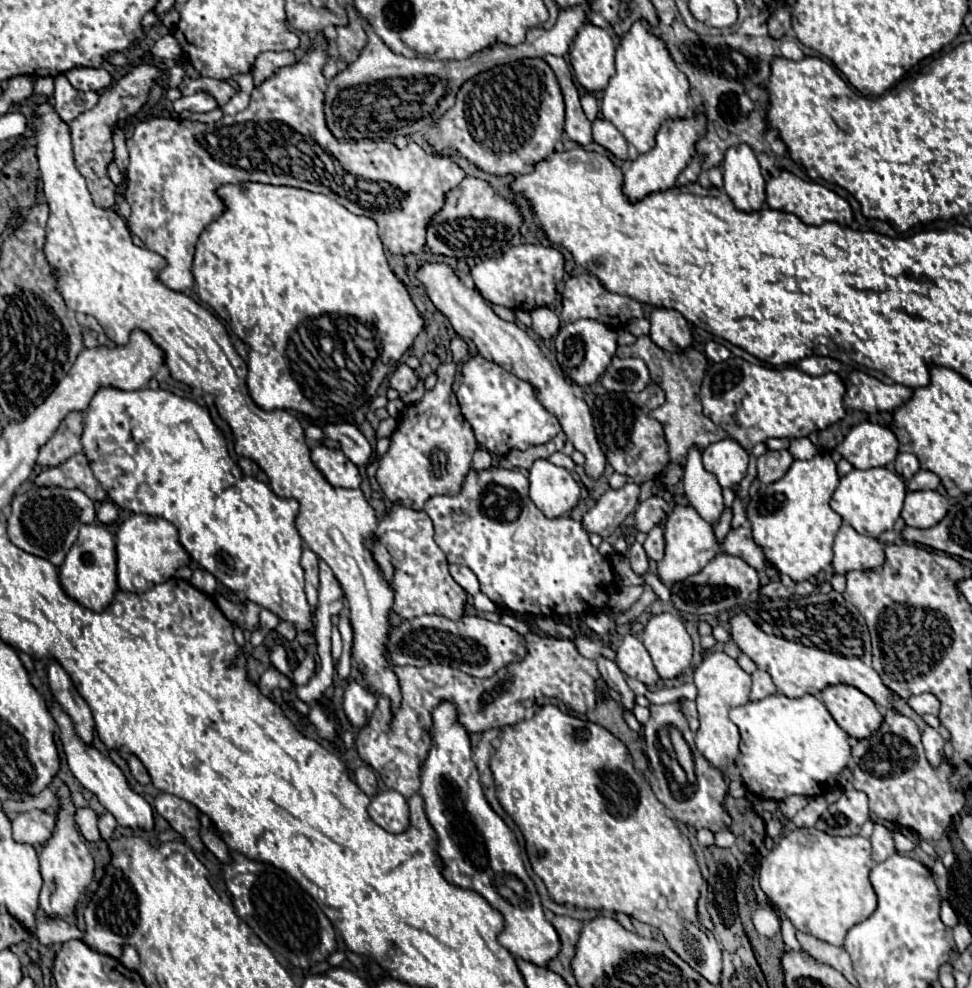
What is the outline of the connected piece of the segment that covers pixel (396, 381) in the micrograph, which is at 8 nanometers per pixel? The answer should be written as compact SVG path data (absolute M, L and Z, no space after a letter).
M399 363L397 369L389 377L389 383L399 393L409 393L417 385L417 375L415 375L415 371L411 367L407 367L405 363Z

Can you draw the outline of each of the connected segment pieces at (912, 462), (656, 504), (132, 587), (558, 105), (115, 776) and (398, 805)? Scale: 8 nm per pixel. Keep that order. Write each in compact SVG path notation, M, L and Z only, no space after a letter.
M899 453L895 459L895 471L903 477L903 479L911 479L917 471L919 471L919 461L915 455L911 453Z
M657 495L641 501L635 511L635 529L641 533L651 531L655 525L659 525L665 519L665 515L669 515L669 511L671 507Z
M131 515L115 535L117 553L117 585L123 591L143 593L165 579L171 579L175 571L189 563L187 551L177 543L177 529L173 523L151 517L151 515Z
M519 59L483 71L481 75L469 79L469 83L465 83L465 87L461 87L461 91L457 93L455 107L449 109L441 117L439 127L429 129L425 137L437 153L459 153L467 157L473 165L477 165L481 171L487 171L491 175L521 175L525 171L533 171L533 163L547 159L555 151L555 143L561 139L563 133L563 121L563 95L551 67L543 59Z
M53 703L53 709L51 709L59 729L61 729L61 743L63 743L63 749L67 753L67 763L69 763L69 769L73 771L73 775L77 777L77 781L87 787L91 793L97 795L99 803L105 807L107 813L111 813L117 823L121 827L127 827L127 829L143 829L143 831L153 831L155 829L155 819L153 819L153 809L151 805L141 797L137 795L135 791L131 791L131 787L127 785L127 779L123 775L123 771L105 755L99 753L97 747L89 747L85 743L81 743L73 731L73 721L69 719L69 715L65 715L65 711L61 711L61 707L57 707L57 703Z
M389 789L381 791L371 799L371 819L389 833L403 833L409 827L409 807L401 793Z

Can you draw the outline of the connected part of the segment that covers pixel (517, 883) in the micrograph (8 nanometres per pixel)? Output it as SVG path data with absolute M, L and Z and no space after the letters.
M441 703L433 711L433 749L429 751L427 761L421 769L421 797L425 799L425 813L431 823L431 827L437 833L439 839L439 857L445 867L445 877L453 885L473 889L481 897L487 899L491 907L503 913L505 917L505 929L499 935L499 943L511 951L513 957L519 957L523 961L529 961L539 967L547 967L551 959L557 957L561 949L559 935L555 927L547 921L541 899L537 895L535 883L527 875L523 861L519 857L519 845L513 835L513 831L505 825L505 821L485 803L485 795L481 791L481 783L477 779L477 767L471 759L471 743L467 731L457 723L457 711L453 711L451 703Z

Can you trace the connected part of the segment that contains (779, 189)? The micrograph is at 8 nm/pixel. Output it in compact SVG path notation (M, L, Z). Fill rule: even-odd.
M785 169L777 177L771 177L765 183L765 195L767 195L765 201L767 201L769 207L793 213L807 225L821 225L825 221L837 221L841 225L851 225L851 221L853 221L851 205L843 197L839 197L835 191L827 189L821 183L803 181L797 175L793 175L791 171L785 171Z

